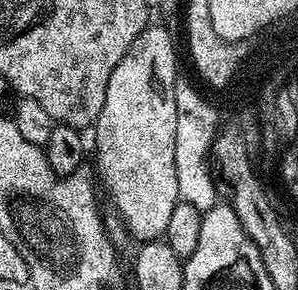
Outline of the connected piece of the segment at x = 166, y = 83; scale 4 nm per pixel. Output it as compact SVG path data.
M149 26L138 34L138 38L132 43L132 48L114 66L114 74L110 74L110 82L106 86L106 102L102 106L102 114L98 114L94 125L96 132L96 146L98 148L96 156L100 159L100 176L104 179L104 188L108 191L108 196L112 199L112 204L116 207L115 215L122 221L126 232L132 236L137 236L137 241L147 242L149 240L161 239L167 233L170 226L170 214L174 214L174 206L180 200L177 175L175 173L175 131L177 129L177 107L175 105L175 82L178 77L176 71L176 44L172 41L172 36L164 28Z

